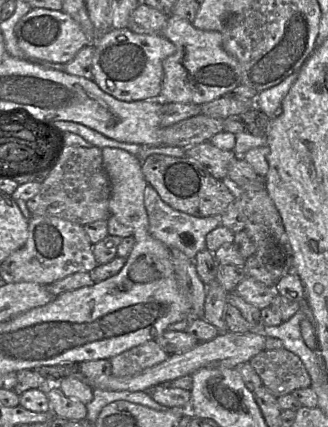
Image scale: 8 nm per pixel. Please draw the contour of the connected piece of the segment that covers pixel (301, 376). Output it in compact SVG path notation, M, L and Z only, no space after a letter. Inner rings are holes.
M285 348L263 350L252 357L249 364L276 398L311 386L310 376L300 358Z

